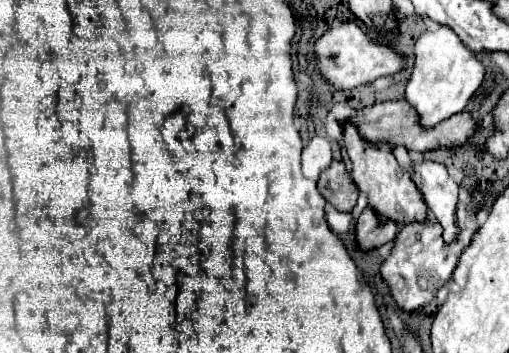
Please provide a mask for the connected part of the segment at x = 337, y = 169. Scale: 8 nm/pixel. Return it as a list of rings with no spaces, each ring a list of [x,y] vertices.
[[[332,161],[332,165],[324,173],[320,173],[318,191],[328,203],[332,203],[342,213],[352,213],[358,199],[358,189],[346,173],[342,161]]]

